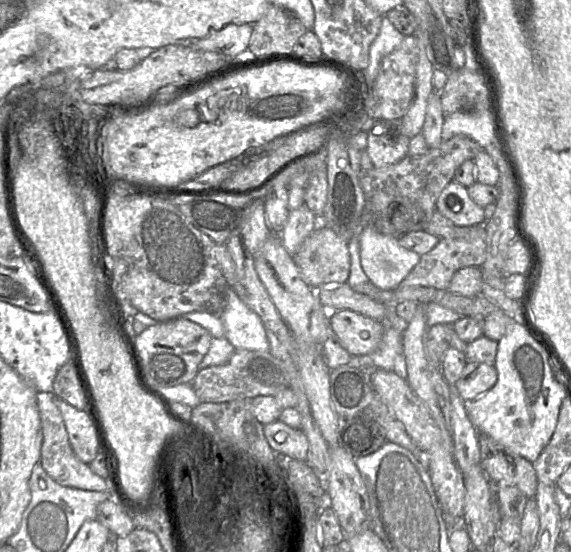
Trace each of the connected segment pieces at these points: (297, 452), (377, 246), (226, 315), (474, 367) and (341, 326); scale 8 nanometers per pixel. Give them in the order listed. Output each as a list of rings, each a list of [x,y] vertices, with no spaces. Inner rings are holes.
[[[276,420],[265,424],[264,435],[271,449],[300,461],[307,461],[309,452],[308,438],[301,429],[294,429]]]
[[[364,228],[359,235],[361,267],[380,290],[395,289],[420,261],[419,254],[398,243],[399,237],[372,228]]]
[[[232,288],[226,289],[225,307],[220,316],[225,328],[225,338],[234,346],[235,350],[269,352],[269,342],[260,317],[241,301]]]
[[[469,361],[453,388],[465,402],[472,402],[488,392],[496,381],[494,365]]]
[[[349,309],[330,311],[331,332],[352,356],[366,355],[377,350],[384,334],[384,326]]]

